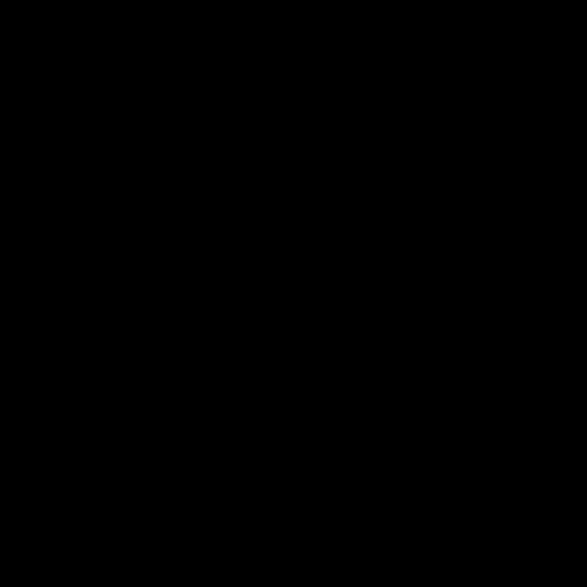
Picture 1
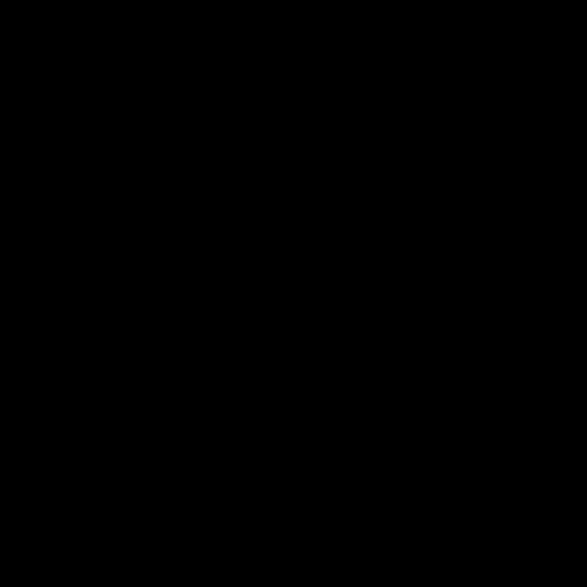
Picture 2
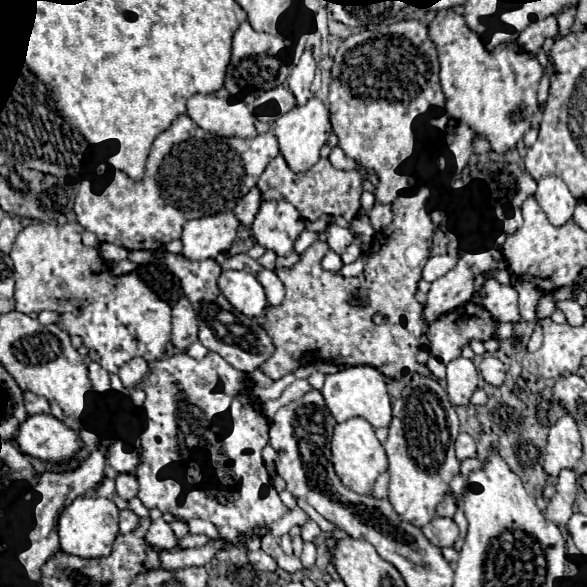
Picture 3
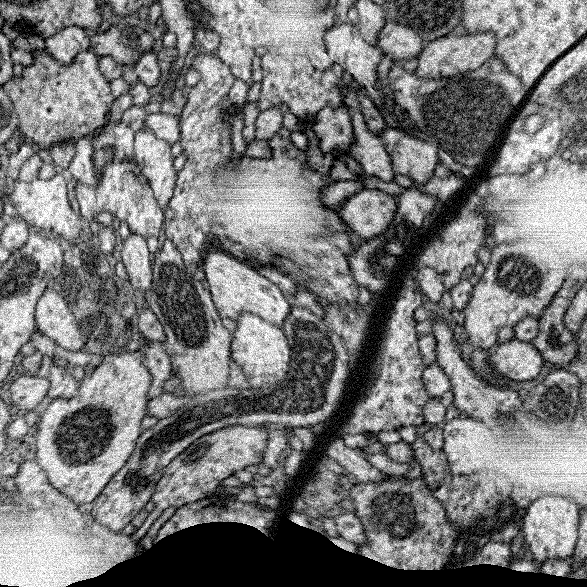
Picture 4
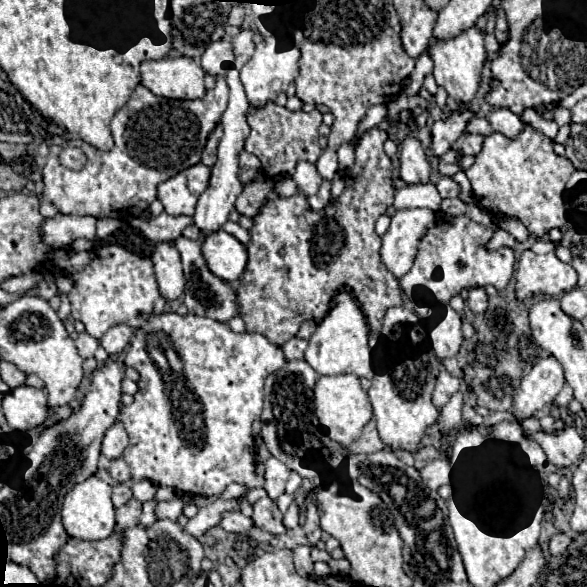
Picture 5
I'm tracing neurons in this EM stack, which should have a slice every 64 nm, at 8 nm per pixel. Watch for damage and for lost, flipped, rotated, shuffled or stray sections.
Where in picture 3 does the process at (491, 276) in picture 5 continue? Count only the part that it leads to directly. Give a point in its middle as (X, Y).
(469, 323)

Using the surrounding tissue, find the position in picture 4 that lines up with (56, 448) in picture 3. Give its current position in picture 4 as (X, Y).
(499, 374)

